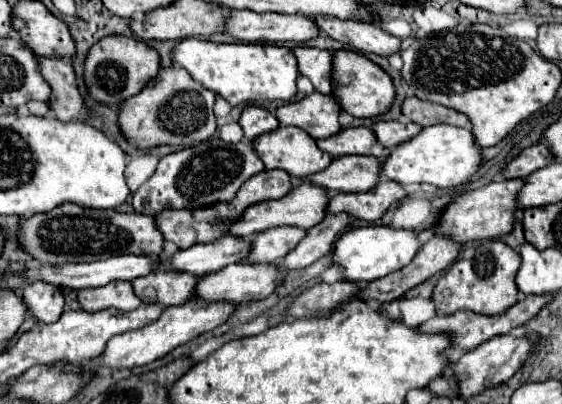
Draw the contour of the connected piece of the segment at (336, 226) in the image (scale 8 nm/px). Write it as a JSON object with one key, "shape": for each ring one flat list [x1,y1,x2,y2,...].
{"shape":[[345,213,325,215,325,219,319,225,307,229,305,239,289,255,285,255,281,267,285,271,303,269,315,263,317,259,325,257,333,249,333,243,343,229,345,229]]}

